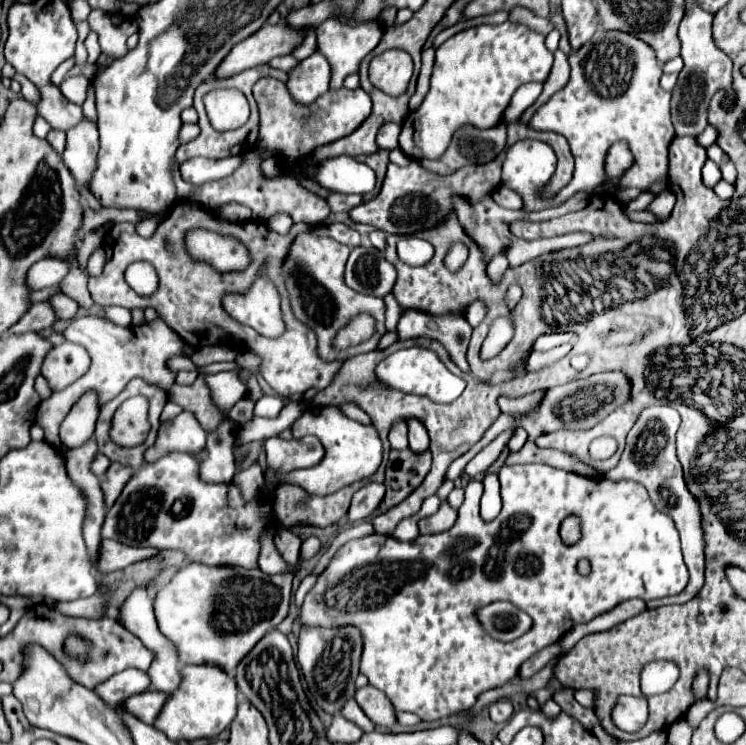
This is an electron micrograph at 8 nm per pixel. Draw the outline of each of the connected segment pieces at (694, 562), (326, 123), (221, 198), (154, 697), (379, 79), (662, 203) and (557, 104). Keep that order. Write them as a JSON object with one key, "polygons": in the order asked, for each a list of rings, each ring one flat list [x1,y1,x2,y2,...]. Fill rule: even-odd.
{"polygons":[[[659,407,659,411,653,411,653,413,651,413,651,409,645,409,627,435,625,451,623,451,617,467,613,467,609,471,609,479,615,479,615,481,617,479,631,479,631,481,641,483,649,491,649,497,655,503,655,507,659,507,659,511,673,517,677,531,681,535,681,551,683,551,683,559,685,559,689,575,691,575,689,583,679,595,675,595,671,599,649,601,647,603,649,609,655,609,661,605,671,605,671,603,685,603,685,601,693,599,699,593,699,589,703,587,703,579,705,579,703,577,705,555,703,555,701,517,699,517,699,511,695,509,695,497,685,487,681,463,675,461,677,459,675,457,675,433,679,429,679,423,681,423,679,413,673,407],[651,457,655,457,655,459,651,459]],[[263,77,253,85,253,97,259,105,259,145,277,149,283,161,297,161,309,155,315,147,341,139,353,133,371,113,371,99,363,89,327,91,311,105,295,105,285,89,283,81]],[[247,151,245,163,233,175,229,175,225,179,219,179,219,181,209,181,205,185,193,185,193,183,183,181,183,177,179,173,179,163,173,159,171,175,173,175,175,189,177,189,177,197,195,197,203,207,211,207,211,209,217,209,223,203,235,201,235,203,247,205,253,211,253,221,267,221,273,213,285,211,293,217,295,223,303,221,307,225,315,225,315,223,321,223,330,214,331,210,330,207,327,207,325,199,305,191,289,175,283,175,279,179,263,177,261,171,259,171,259,165,261,165,261,159,257,159,251,151]],[[147,689,147,691,139,693,139,695,133,695,133,697,125,699,121,709,123,709,125,713,131,713,133,717,141,719,143,723,151,725,151,723,155,721,155,715,159,715,165,699,167,699,167,695,163,695,163,693,159,693,159,691]],[[392,49,374,57,369,65,369,81,389,97,399,97,413,75,413,61,402,50]],[[667,189,667,191,663,191,661,195,657,195,657,197,649,203,647,211,653,213,653,215,657,215,657,219,661,221,661,219,667,219,667,217,669,217,673,205,675,205,675,195]],[[599,27,581,49,569,53,571,77,567,85,535,111,529,127,535,131,553,131,567,139,575,159,575,175,573,181,549,201,525,199,525,195,521,195,523,211,557,207,577,191,591,193,597,185,603,185,605,157,609,147,617,141,627,141,633,155,633,165,615,185,617,191,629,187,645,191,653,181,667,179,667,155,673,139,669,115,671,93,659,87,659,75,663,73,659,65,661,63,657,63,655,51,645,41,631,33,605,31,603,27]]]}

